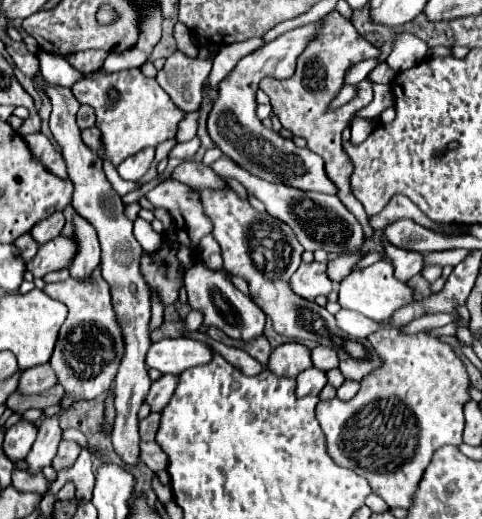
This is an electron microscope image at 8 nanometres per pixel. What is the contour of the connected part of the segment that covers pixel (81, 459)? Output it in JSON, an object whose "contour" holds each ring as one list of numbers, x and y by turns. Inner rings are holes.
{"contour":[[82,448,79,457,76,459,74,465,57,474,57,479,52,483,47,493,55,494,68,481,74,483,76,492,75,497,80,502,88,502,92,498,92,491,95,484,95,476,92,472,92,461,89,451]]}

